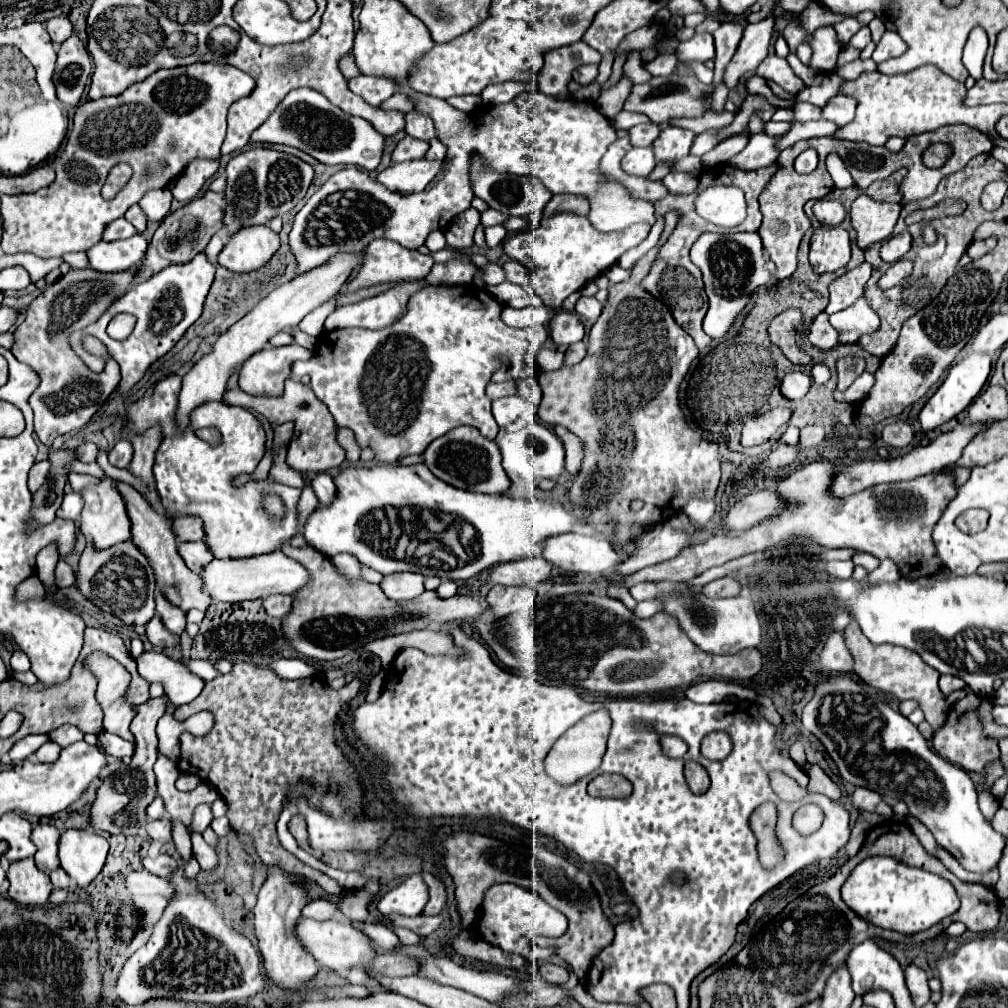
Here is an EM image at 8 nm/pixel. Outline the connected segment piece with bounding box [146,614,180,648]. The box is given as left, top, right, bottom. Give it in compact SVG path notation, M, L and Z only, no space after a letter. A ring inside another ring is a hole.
M156 614L154 618L146 624L146 636L154 646L166 648L166 646L180 646L180 636L172 634L164 624L162 618Z

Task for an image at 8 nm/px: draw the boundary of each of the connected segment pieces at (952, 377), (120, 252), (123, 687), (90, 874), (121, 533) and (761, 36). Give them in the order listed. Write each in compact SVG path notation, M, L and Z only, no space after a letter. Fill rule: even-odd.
M970 354L964 360L960 360L958 364L954 364L950 368L950 372L948 372L948 378L940 384L940 388L936 390L936 394L924 404L924 408L918 414L922 430L924 432L934 430L934 428L946 424L948 420L952 420L954 416L958 416L978 396L978 392L982 390L982 386L988 380L990 368L992 368L992 358L984 356L984 354Z
M136 234L126 240L116 242L100 242L88 250L90 266L98 272L124 272L134 268L146 254L146 238Z
M104 654L90 656L88 668L92 668L98 678L96 700L104 708L104 730L134 742L130 724L135 711L133 705L125 699L130 685L130 674L122 668L122 664Z
M66 830L60 838L60 864L80 888L86 888L102 870L108 842L90 830Z
M106 478L100 484L82 490L82 496L84 496L86 504L84 504L82 518L80 518L80 524L82 524L80 530L82 530L82 534L86 536L88 542L92 542L96 548L102 550L102 548L108 548L112 544L118 544L118 542L132 538L130 518L128 518L128 512L126 512L124 498L122 498L120 490L116 488L116 480Z
M772 12L772 14L768 14L768 18L764 18L756 24L748 24L744 28L740 46L724 72L724 82L730 90L736 88L740 76L744 76L746 72L754 72L754 68L768 56L774 20L776 20L776 14Z

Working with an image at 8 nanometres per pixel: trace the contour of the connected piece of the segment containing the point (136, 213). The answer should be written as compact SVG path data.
M138 204L130 206L130 208L128 208L128 212L124 214L124 218L126 218L130 224L134 224L138 232L144 232L144 230L146 230L146 214L140 210L140 206L138 206Z

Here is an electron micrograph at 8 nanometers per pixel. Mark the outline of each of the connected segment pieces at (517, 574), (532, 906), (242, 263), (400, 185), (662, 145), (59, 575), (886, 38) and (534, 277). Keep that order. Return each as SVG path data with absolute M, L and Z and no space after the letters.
M522 558L494 566L486 580L500 586L534 586L552 576L552 564L544 558Z
M494 884L486 890L477 923L478 937L504 952L512 954L512 934L536 934L546 938L560 938L566 932L568 920L562 912L546 904L538 894L516 884Z
M268 226L242 228L220 252L218 264L236 274L254 272L270 262L278 246L280 238Z
M424 158L402 162L402 164L392 164L376 176L376 182L400 194L422 192L432 182L436 172L440 172L442 164L444 162L428 162Z
M662 126L660 136L652 144L656 162L670 162L670 172L688 172L700 174L700 158L690 154L690 146L694 140L692 130L684 130L678 126Z
M60 560L55 568L55 581L58 588L70 587L75 583L75 580L76 572L64 560Z
M884 32L882 40L876 44L876 50L872 54L872 60L876 64L890 60L890 58L898 58L906 52L908 48L904 48L904 40L896 34L896 32Z
M556 214L554 218L542 220L538 228L526 234L516 232L514 236L506 238L502 248L510 260L516 260L528 268L532 290L536 296L542 298L544 306L560 308L572 292L580 290L586 282L604 274L612 264L618 262L618 258L626 250L638 246L648 236L648 232L648 224L636 224L620 232L600 234L586 216Z

